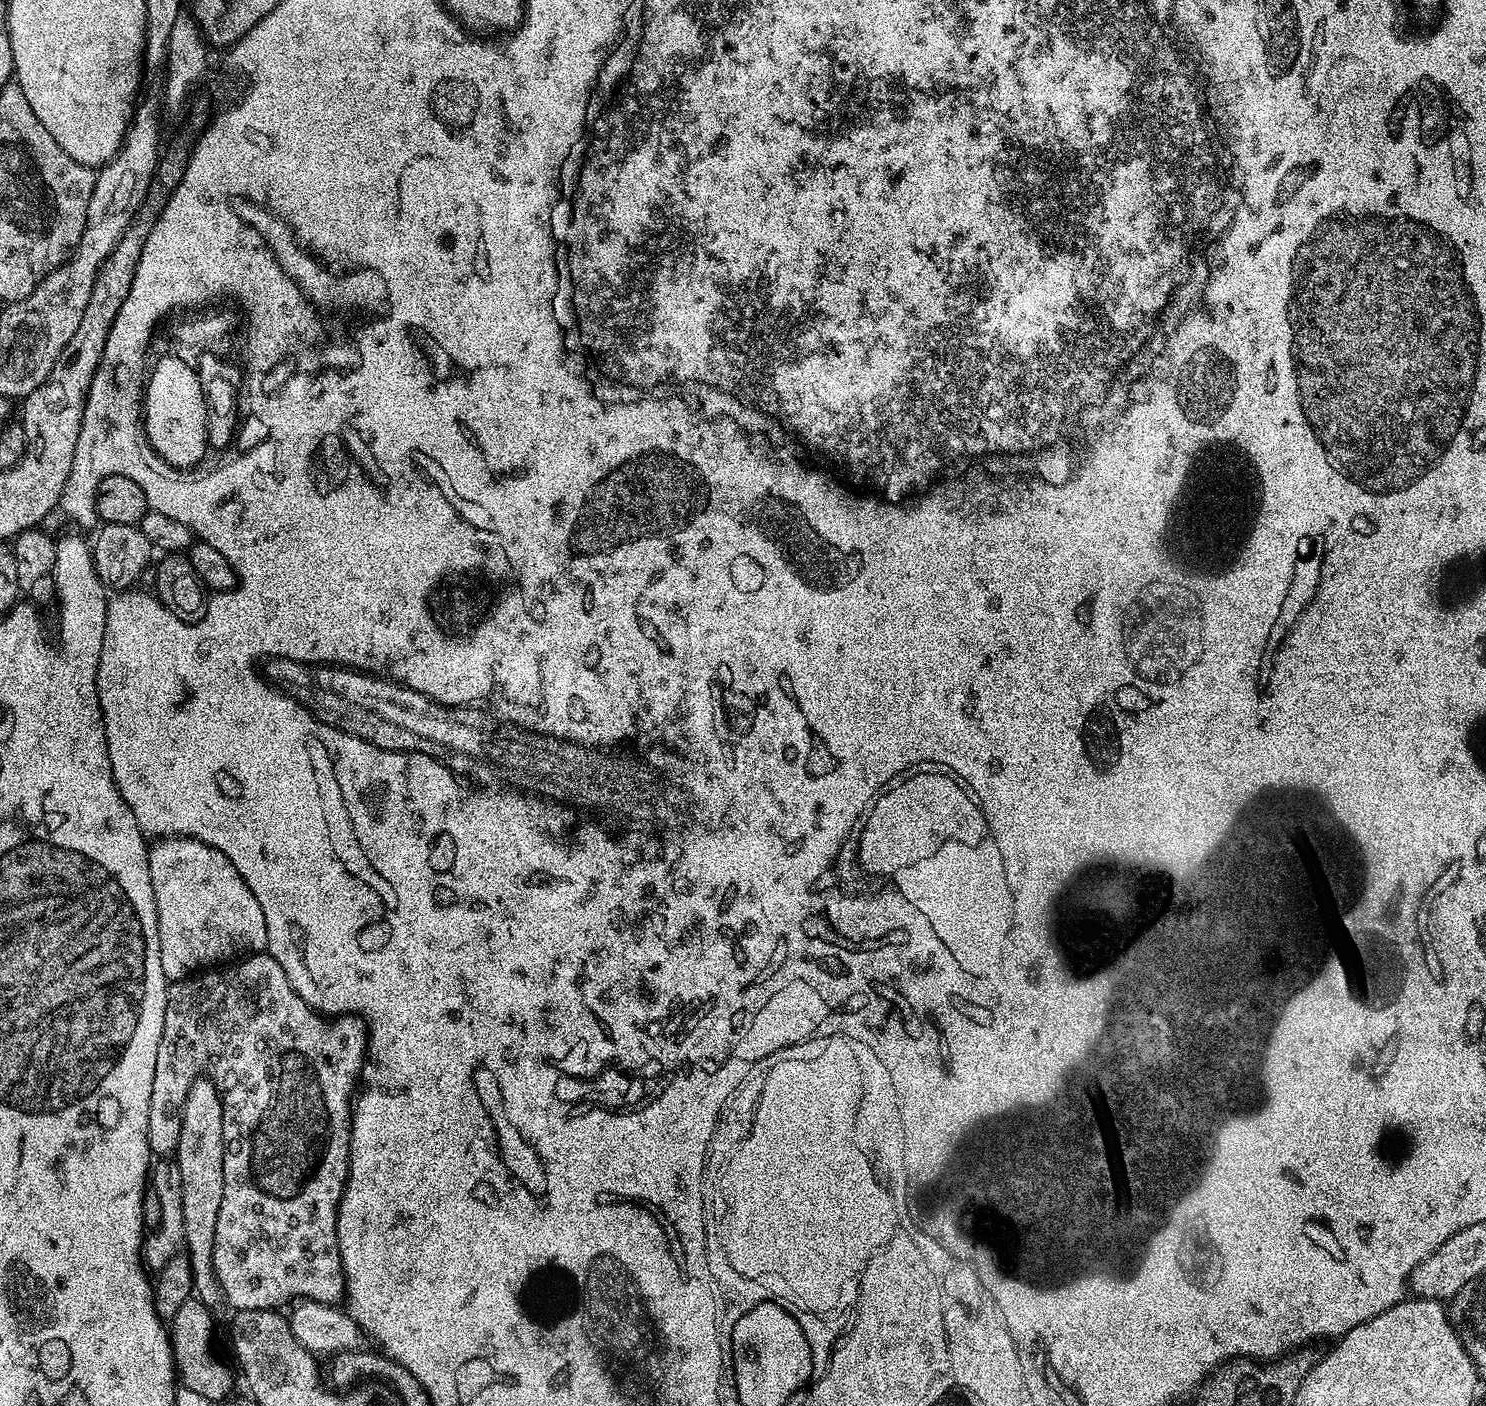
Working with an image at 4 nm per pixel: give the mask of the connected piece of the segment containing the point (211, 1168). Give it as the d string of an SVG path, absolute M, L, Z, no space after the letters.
M197 1077L187 1091L174 1159L181 1171L184 1250L191 1266L193 1293L206 1307L216 1310L224 1302L213 1266L214 1230L224 1193L224 1140L220 1092L209 1077Z

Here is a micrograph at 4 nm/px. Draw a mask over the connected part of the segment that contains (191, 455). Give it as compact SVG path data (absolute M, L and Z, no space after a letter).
M175 361L158 362L148 378L149 406L146 427L152 432L152 444L179 468L195 469L204 457L204 404L200 404L200 388L192 380L192 372Z

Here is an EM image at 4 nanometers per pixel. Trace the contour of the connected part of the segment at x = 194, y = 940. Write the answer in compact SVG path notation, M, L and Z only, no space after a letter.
M165 836L149 847L148 869L158 914L162 970L168 981L267 949L266 914L222 850L192 836Z

